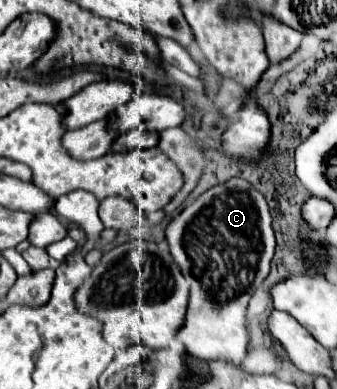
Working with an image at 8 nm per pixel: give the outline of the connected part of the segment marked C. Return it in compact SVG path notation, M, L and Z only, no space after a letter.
M232 177L226 183L208 189L194 203L184 207L182 213L168 223L166 239L170 243L170 253L174 261L190 283L190 307L186 315L186 325L178 331L178 337L184 337L182 349L204 361L228 359L236 365L242 363L250 343L246 307L256 287L262 285L262 281L268 277L270 261L276 247L272 217L264 195L256 191L246 179Z

